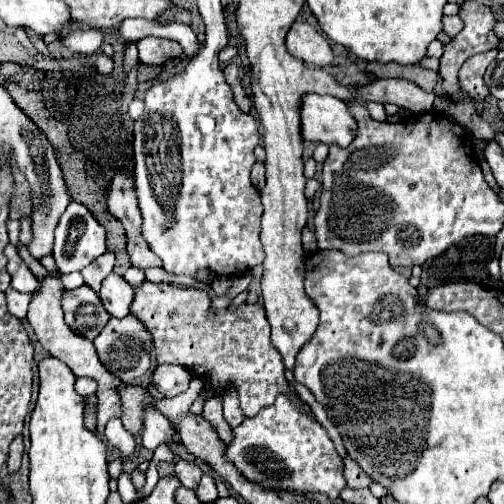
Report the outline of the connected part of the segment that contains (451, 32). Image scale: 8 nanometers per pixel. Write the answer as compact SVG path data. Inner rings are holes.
M444 16L444 32L448 36L456 36L462 30L462 20L458 16Z

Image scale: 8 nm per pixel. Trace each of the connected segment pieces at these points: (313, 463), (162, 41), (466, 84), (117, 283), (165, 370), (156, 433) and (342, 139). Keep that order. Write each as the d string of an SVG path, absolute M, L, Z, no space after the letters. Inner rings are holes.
M278 396L276 402L260 410L254 418L246 418L242 426L234 428L234 442L230 442L228 458L248 476L266 488L294 490L294 492L324 492L338 498L346 486L342 474L342 458L338 456L328 432L300 412L298 402L288 396Z
M142 38L138 42L138 52L140 52L140 64L146 66L162 66L168 60L174 60L182 56L182 46L174 40L166 38Z
M492 48L488 52L482 52L482 54L476 54L472 58L468 58L462 68L460 68L460 74L458 74L458 80L460 80L460 88L466 90L466 92L483 92L483 99L489 95L489 90L482 80L488 64L496 58L498 50Z
M110 274L104 284L102 290L98 292L102 298L104 308L108 310L110 316L114 318L124 318L130 314L130 304L134 300L134 288L118 274Z
M158 364L154 368L152 384L158 388L158 392L164 398L172 398L172 396L178 396L180 392L186 392L190 380L192 376L190 372L186 372L186 368L180 368L174 364Z
M152 404L144 406L144 426L142 426L142 444L148 450L154 450L162 442L174 442L174 432L164 418Z
M306 94L302 100L302 138L348 148L356 136L356 120L348 104L336 96Z

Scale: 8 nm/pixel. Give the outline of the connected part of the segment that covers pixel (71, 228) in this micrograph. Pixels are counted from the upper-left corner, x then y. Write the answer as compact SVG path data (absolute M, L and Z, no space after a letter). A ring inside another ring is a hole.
M70 202L56 226L54 258L56 258L58 272L68 274L74 270L82 270L88 264L92 264L98 256L102 256L104 252L106 252L106 230L98 224L98 220L92 216L92 212L84 204Z

